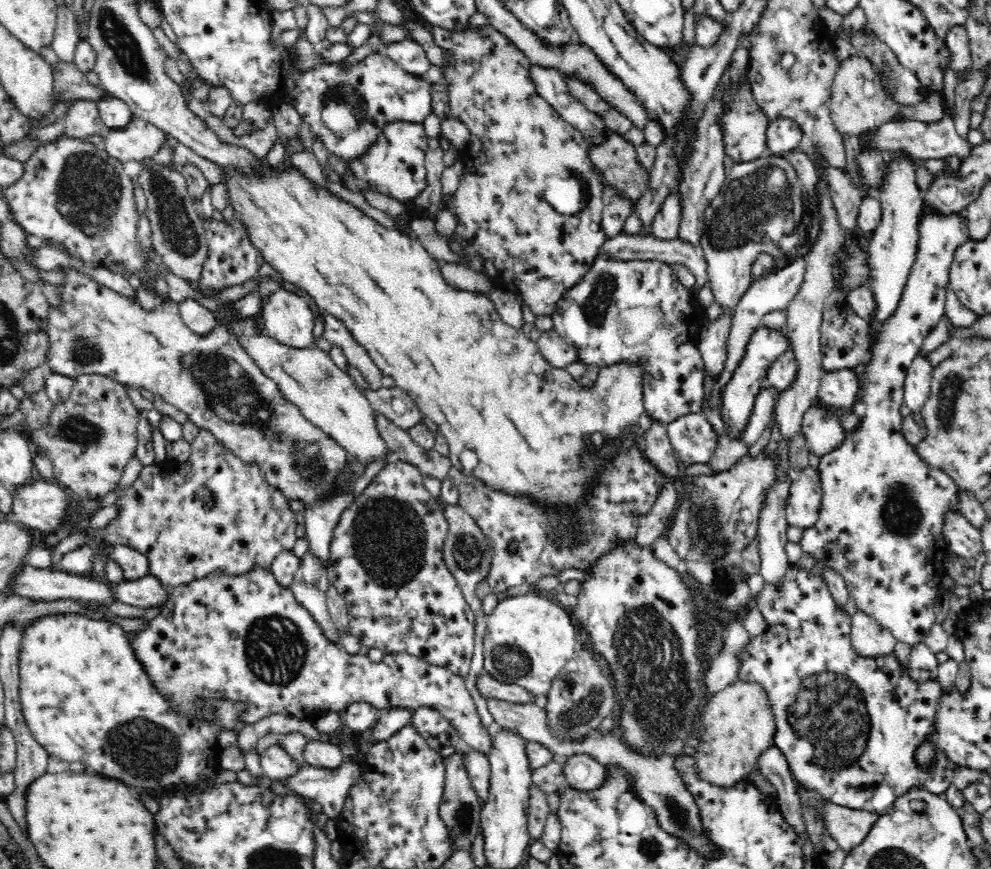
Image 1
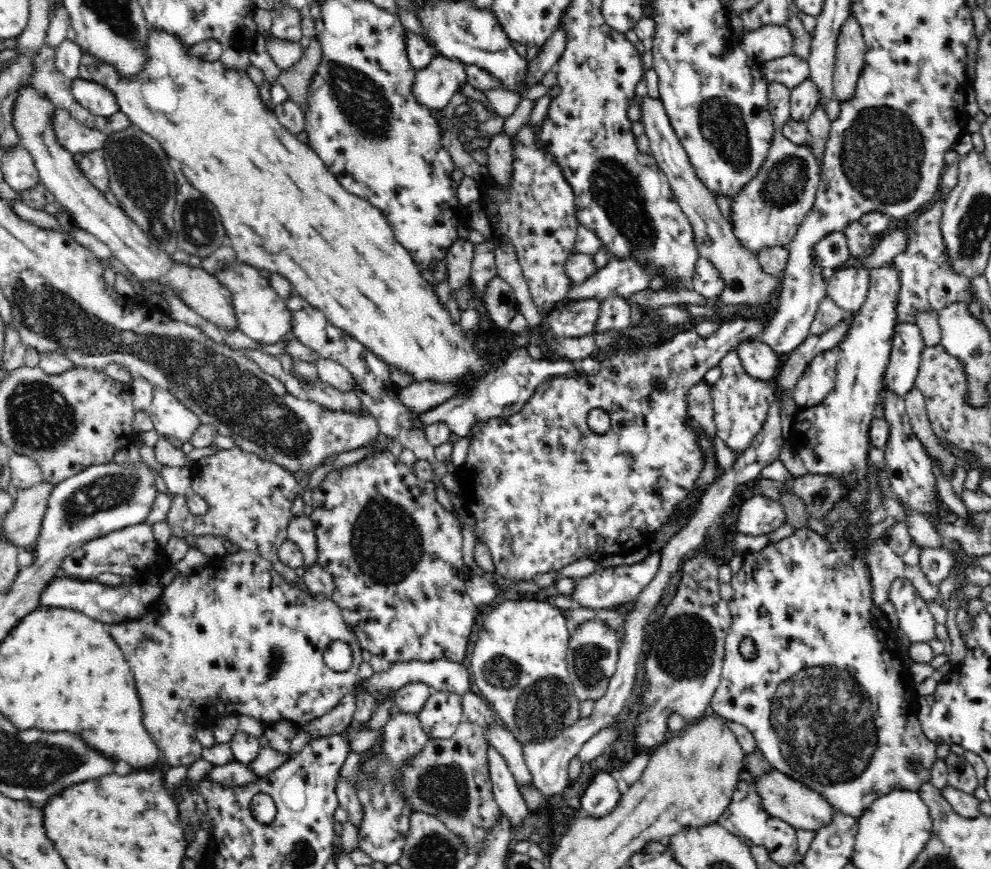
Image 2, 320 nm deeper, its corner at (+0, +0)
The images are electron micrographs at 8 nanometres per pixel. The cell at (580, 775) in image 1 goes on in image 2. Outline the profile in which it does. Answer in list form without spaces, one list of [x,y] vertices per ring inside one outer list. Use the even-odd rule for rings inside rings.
[[[599,771],[580,798],[580,811],[588,817],[602,818],[614,810],[620,797],[616,780],[609,773]]]

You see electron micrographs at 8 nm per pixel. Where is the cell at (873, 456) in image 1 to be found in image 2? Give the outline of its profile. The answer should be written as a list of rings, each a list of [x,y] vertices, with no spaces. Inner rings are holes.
[[[908,580],[893,581],[889,589],[889,600],[896,609],[900,628],[913,642],[928,642],[935,638],[934,616],[928,604]]]

